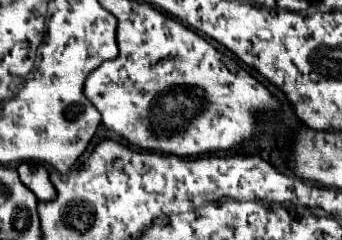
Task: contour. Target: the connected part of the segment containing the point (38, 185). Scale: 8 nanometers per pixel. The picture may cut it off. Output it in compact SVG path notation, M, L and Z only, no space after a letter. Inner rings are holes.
M22 162L18 166L18 174L20 174L22 184L26 188L30 188L40 202L48 202L48 200L56 198L56 190L54 190L52 182L48 180L48 170L42 164Z

